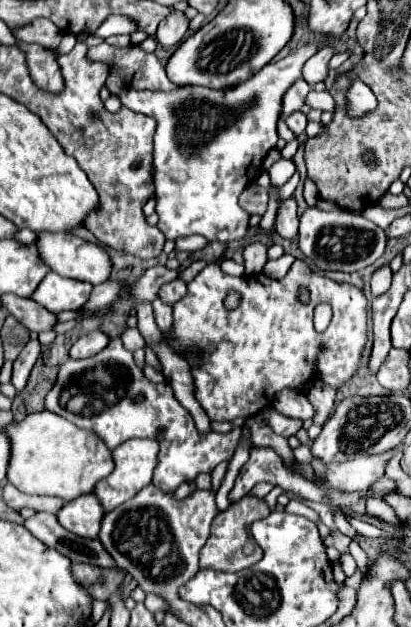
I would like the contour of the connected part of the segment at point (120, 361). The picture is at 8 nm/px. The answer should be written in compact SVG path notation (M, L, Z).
M119 337L111 339L109 347L91 359L67 359L61 365L55 387L45 399L45 407L81 429L97 433L109 449L135 437L159 439L161 451L153 483L163 491L175 491L183 481L195 479L199 473L211 473L221 461L231 459L241 435L239 427L227 435L215 431L211 435L199 435L191 415L175 399L171 385L167 381L151 383L135 365L133 353L123 347Z

